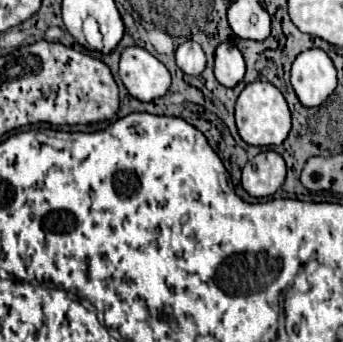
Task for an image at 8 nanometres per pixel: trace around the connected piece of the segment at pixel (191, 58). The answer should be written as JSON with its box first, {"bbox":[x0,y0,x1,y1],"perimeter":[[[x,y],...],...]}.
{"bbox":[175,40,205,76],"perimeter":[[[193,40],[183,42],[175,50],[175,60],[177,60],[177,66],[189,76],[199,76],[205,68],[205,54],[203,54],[201,46]]]}

